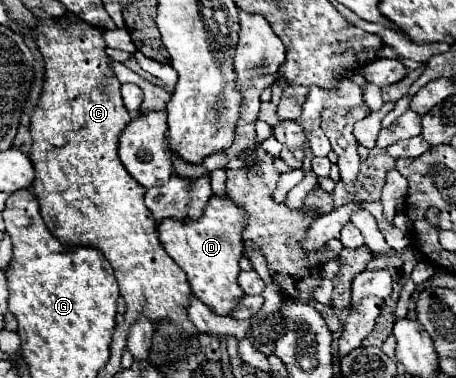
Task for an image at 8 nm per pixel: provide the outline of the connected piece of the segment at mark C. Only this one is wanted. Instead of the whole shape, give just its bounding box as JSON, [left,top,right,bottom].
[29,19,197,347]

